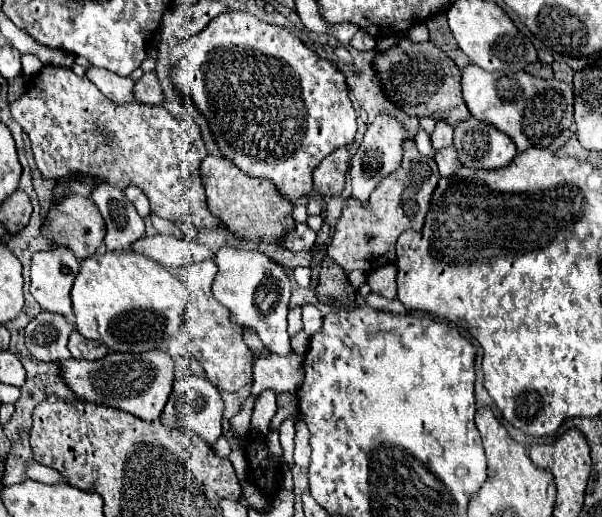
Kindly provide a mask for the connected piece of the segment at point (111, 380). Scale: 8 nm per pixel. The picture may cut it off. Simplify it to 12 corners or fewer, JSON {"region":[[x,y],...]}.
{"region":[[164,351],[60,361],[78,399],[144,421],[174,383]]}

